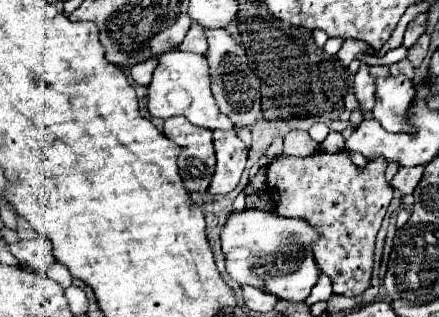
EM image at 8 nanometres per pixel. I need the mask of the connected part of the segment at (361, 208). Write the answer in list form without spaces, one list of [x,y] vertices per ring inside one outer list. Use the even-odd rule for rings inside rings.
[[[317,153],[311,157],[277,157],[267,167],[267,189],[275,201],[275,211],[281,217],[303,219],[307,221],[317,233],[317,241],[311,243],[311,251],[315,263],[321,273],[325,273],[333,283],[333,293],[355,297],[361,295],[371,281],[373,269],[373,251],[375,251],[375,237],[385,217],[385,211],[393,199],[393,187],[385,181],[385,161],[369,161],[367,167],[361,171],[357,169],[349,153]]]

